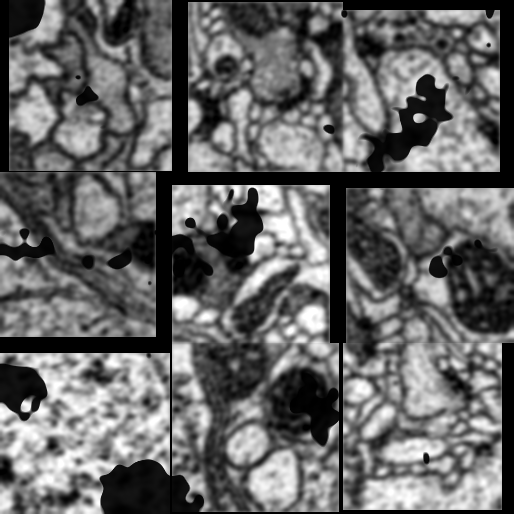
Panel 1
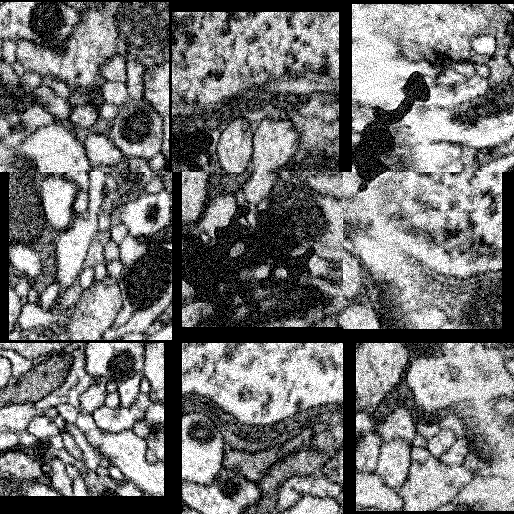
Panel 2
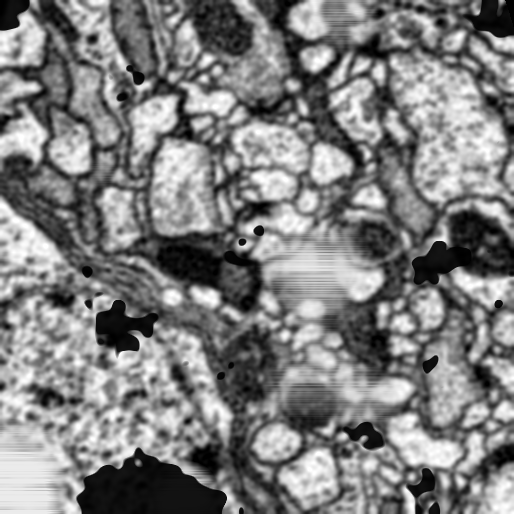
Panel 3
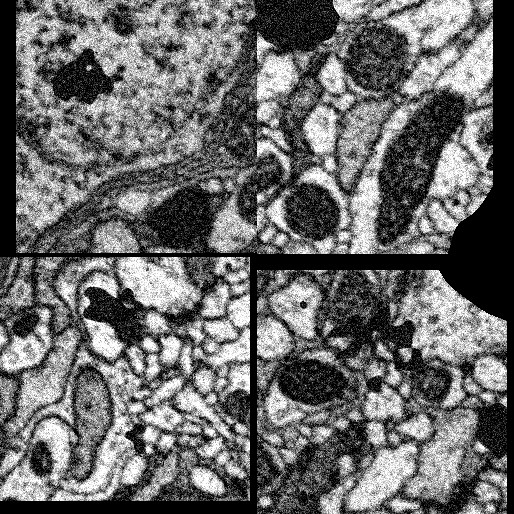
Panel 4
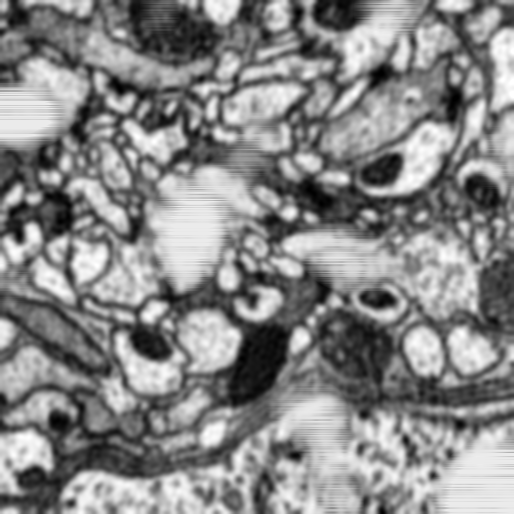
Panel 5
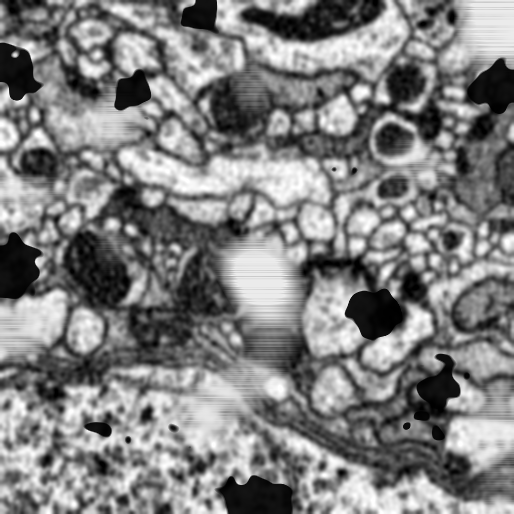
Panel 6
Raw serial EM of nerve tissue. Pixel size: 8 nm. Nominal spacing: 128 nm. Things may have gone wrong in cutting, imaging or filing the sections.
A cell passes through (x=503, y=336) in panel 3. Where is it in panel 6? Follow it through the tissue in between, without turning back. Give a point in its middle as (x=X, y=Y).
(x=161, y=88)

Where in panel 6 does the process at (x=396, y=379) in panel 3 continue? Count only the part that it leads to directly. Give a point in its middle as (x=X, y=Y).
(x=69, y=225)

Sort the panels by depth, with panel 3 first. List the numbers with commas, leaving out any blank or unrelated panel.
3, 1, 6, 4, 2, 5

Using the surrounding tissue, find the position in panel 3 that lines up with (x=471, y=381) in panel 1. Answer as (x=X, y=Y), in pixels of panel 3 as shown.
(x=495, y=365)

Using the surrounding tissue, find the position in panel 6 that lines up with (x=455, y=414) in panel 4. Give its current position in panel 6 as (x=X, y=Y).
(x=57, y=136)

